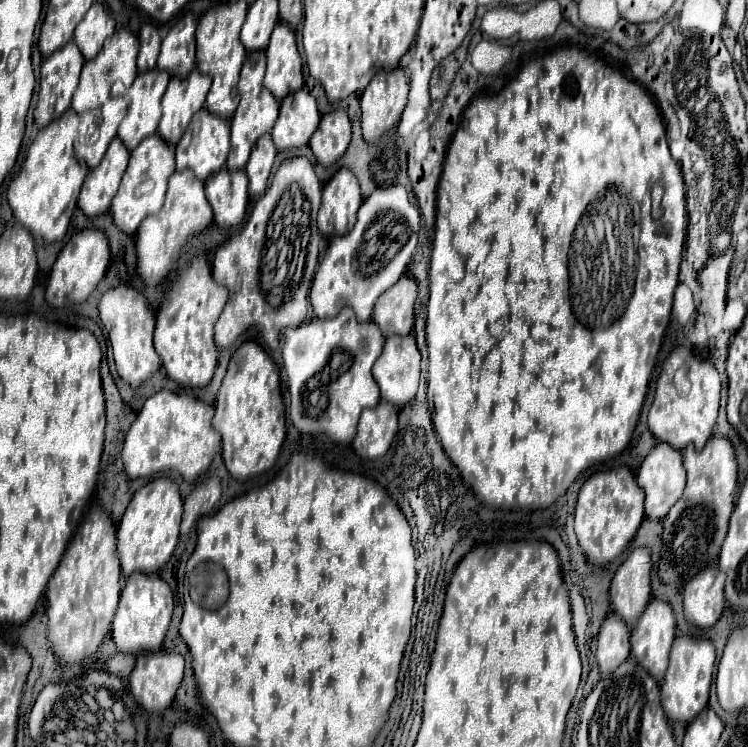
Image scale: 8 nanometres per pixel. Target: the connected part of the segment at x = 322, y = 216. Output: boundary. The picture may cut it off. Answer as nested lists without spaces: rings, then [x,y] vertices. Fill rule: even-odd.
[[[340,169],[322,191],[322,205],[318,211],[318,229],[324,237],[346,235],[362,205],[360,185],[350,169]]]

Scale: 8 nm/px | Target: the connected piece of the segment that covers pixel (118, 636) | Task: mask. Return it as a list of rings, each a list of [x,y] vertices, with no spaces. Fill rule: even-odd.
[[[134,573],[126,579],[126,585],[120,595],[120,605],[112,623],[112,639],[120,653],[142,653],[142,651],[160,651],[166,637],[174,609],[174,597],[170,585],[158,575]]]

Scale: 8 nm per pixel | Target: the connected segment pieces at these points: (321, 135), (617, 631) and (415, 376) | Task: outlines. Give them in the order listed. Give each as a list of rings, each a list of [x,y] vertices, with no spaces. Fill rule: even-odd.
[[[336,109],[322,117],[318,131],[310,139],[310,149],[320,165],[334,165],[348,149],[350,119],[344,109]]]
[[[610,615],[600,627],[598,635],[598,649],[596,649],[596,661],[600,667],[600,673],[614,673],[622,661],[626,661],[630,655],[630,627],[618,617]]]
[[[414,333],[406,337],[388,337],[372,373],[380,385],[382,399],[398,407],[410,403],[416,397],[420,381],[420,351]]]

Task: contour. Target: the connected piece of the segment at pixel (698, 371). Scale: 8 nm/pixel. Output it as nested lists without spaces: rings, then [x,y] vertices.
[[[674,347],[662,365],[656,383],[656,397],[648,413],[648,427],[658,441],[674,445],[682,451],[686,445],[702,449],[712,437],[720,407],[720,375],[710,361],[698,359],[686,347]]]

